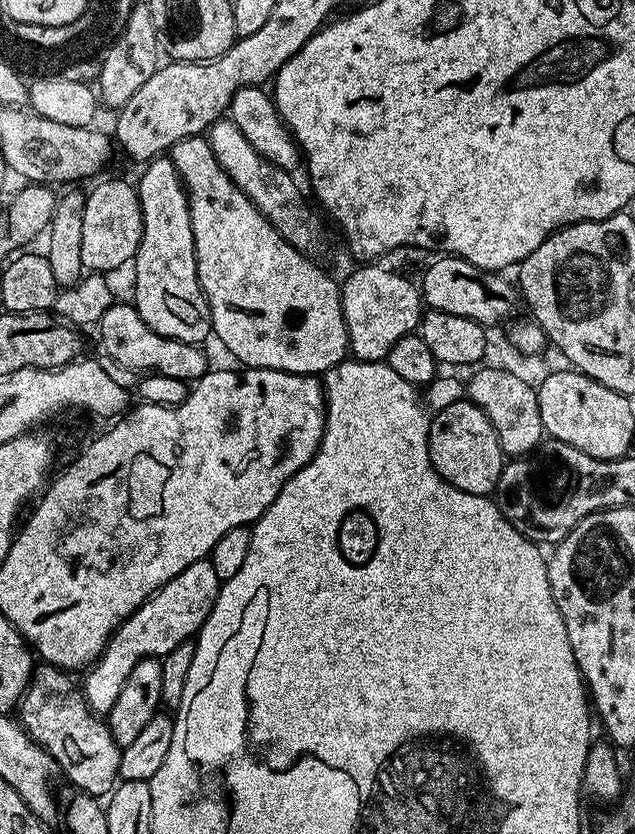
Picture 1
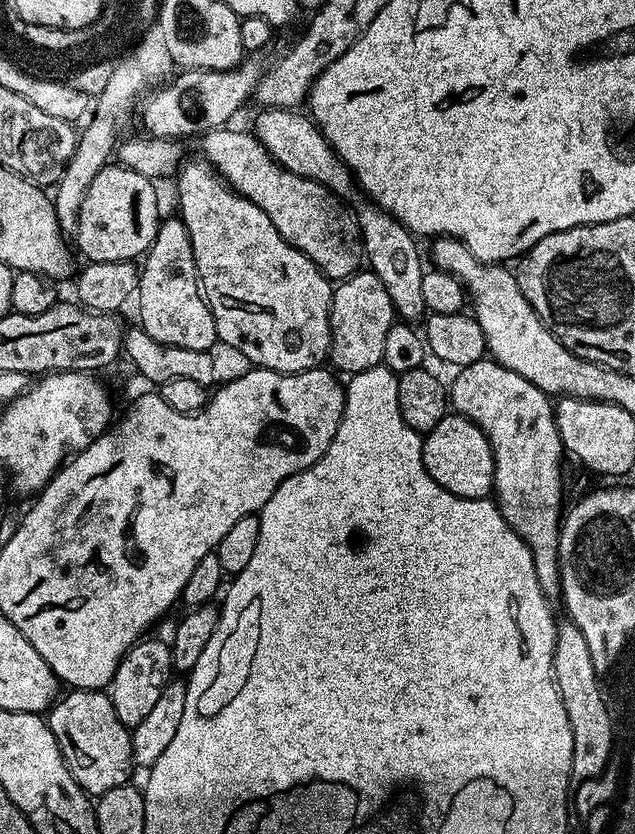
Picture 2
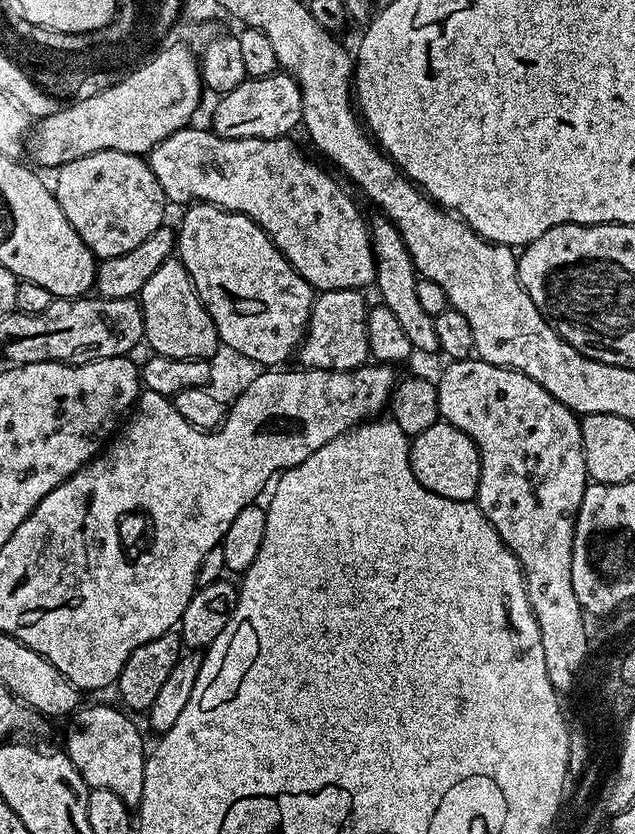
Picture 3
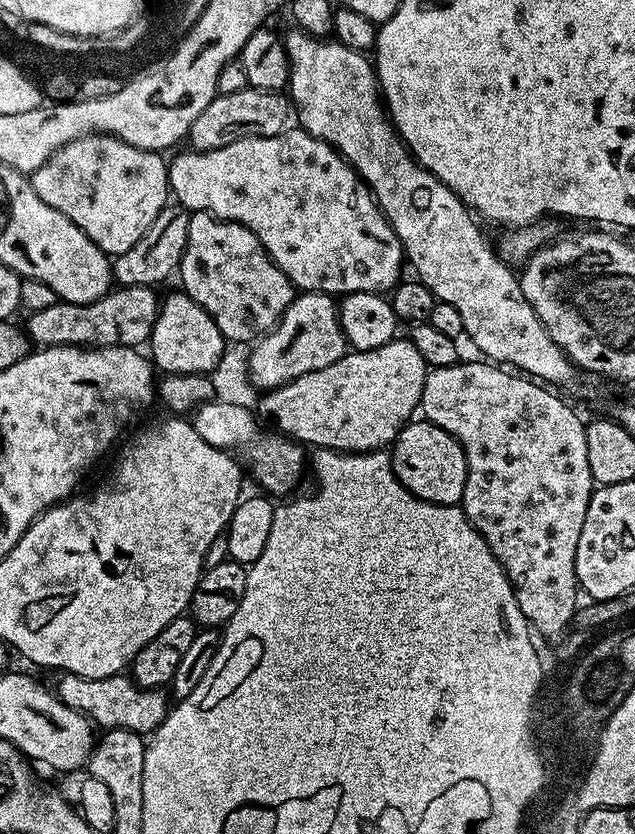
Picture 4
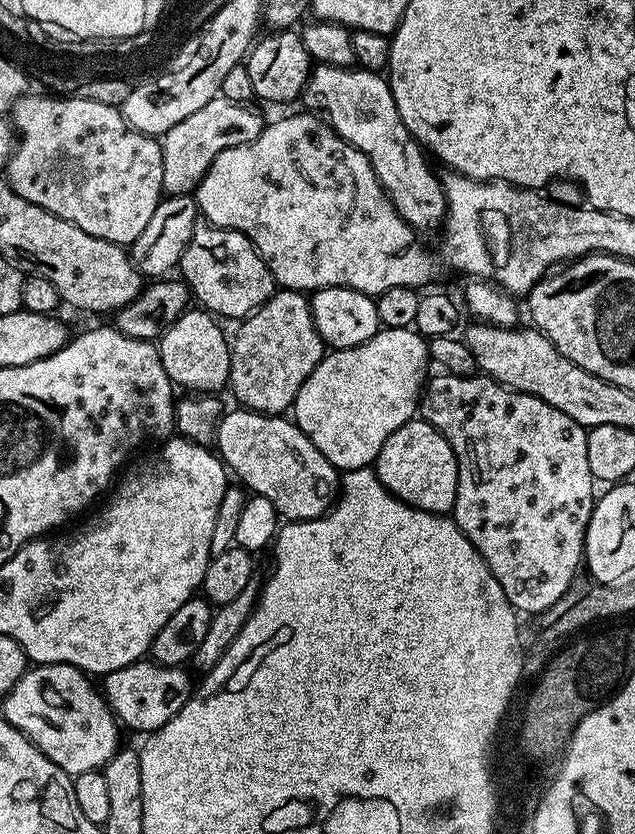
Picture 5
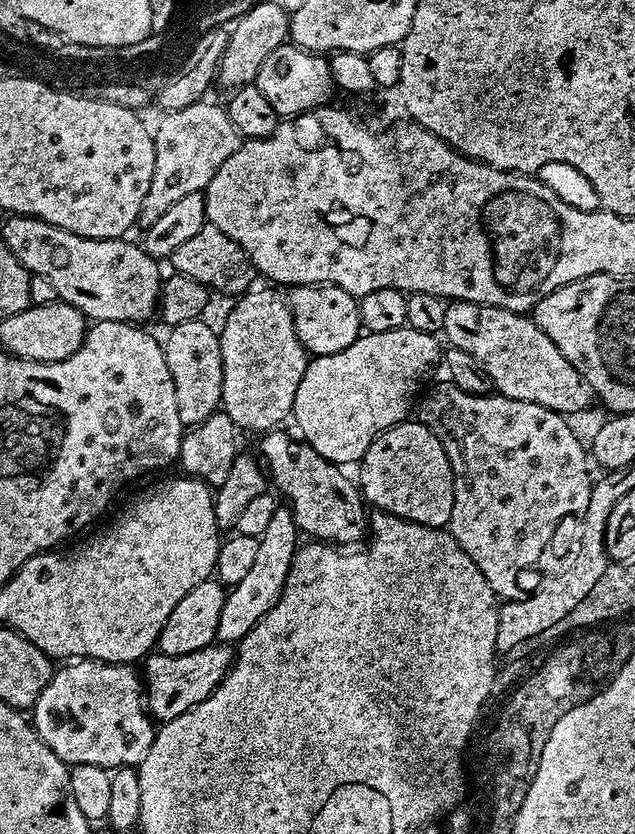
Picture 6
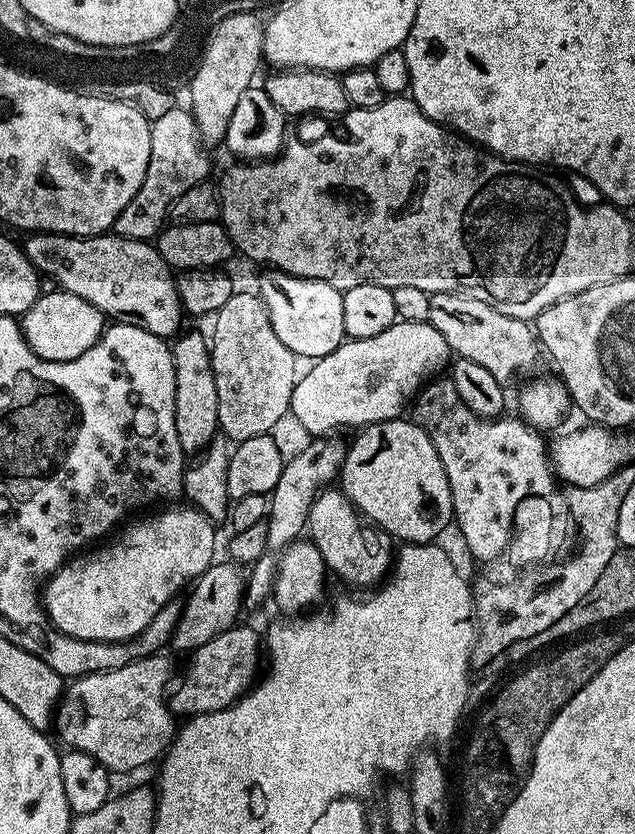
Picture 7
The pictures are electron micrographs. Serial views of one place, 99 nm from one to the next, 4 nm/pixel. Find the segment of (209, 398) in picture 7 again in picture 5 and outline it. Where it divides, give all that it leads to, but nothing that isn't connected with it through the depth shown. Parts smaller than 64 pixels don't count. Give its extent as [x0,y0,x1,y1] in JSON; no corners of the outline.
[158,310,232,394]

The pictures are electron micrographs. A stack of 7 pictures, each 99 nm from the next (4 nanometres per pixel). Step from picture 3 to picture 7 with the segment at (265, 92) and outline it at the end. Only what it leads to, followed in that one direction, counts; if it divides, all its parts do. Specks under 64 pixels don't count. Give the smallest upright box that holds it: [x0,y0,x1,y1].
[114,106,209,241]

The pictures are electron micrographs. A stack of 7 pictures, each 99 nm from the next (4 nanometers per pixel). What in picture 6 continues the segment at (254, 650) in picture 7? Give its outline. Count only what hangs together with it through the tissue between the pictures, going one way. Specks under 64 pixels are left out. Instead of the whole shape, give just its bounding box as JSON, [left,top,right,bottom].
[142,642,234,722]

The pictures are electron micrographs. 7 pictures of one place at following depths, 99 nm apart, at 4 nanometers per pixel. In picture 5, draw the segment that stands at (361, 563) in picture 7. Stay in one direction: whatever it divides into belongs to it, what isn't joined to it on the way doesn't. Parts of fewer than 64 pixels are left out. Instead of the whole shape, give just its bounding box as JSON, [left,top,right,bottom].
[214,406,342,521]

